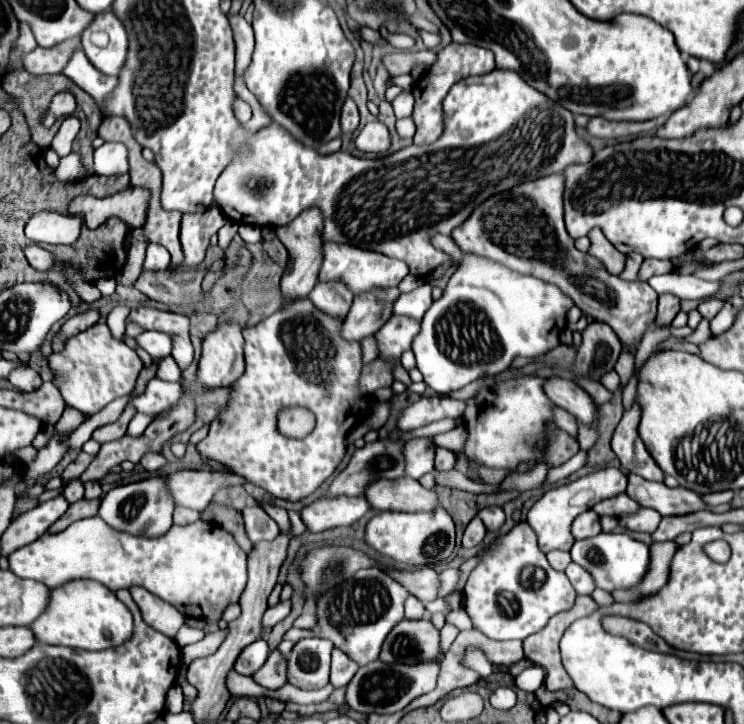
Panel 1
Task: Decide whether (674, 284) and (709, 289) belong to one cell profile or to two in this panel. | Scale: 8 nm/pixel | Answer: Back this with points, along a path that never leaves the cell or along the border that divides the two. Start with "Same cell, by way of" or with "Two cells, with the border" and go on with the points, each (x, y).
Same cell, by way of (692, 290)

